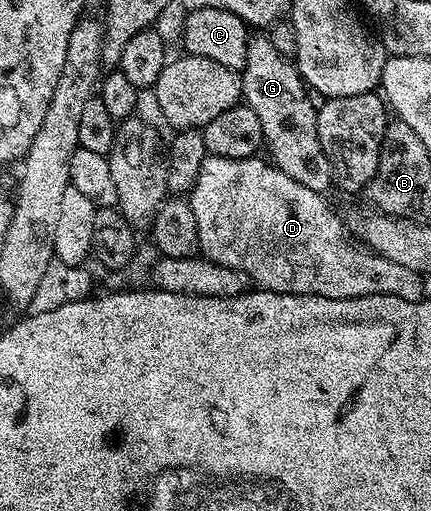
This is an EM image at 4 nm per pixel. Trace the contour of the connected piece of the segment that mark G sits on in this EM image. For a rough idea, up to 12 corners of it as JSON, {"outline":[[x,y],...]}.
{"outline":[[253,37],[243,101],[271,161],[327,191],[332,165],[295,61]]}

